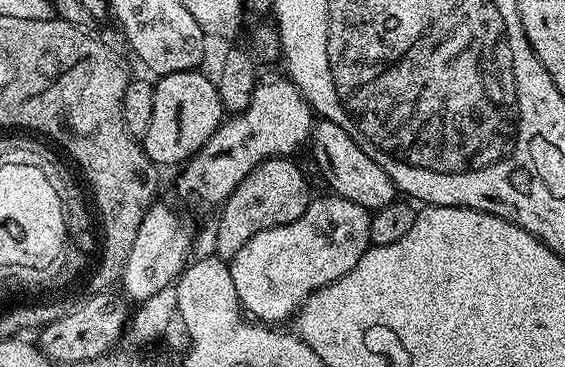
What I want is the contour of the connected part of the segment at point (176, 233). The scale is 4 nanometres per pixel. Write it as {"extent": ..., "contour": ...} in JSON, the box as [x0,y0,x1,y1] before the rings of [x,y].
{"extent":[119,203,191,302],"contour":[[[153,203],[144,213],[142,226],[138,226],[138,238],[134,238],[134,246],[130,246],[130,258],[126,258],[126,266],[120,275],[119,287],[124,288],[123,295],[132,302],[154,298],[158,290],[173,287],[190,260],[191,230],[174,209],[160,203]]]}

